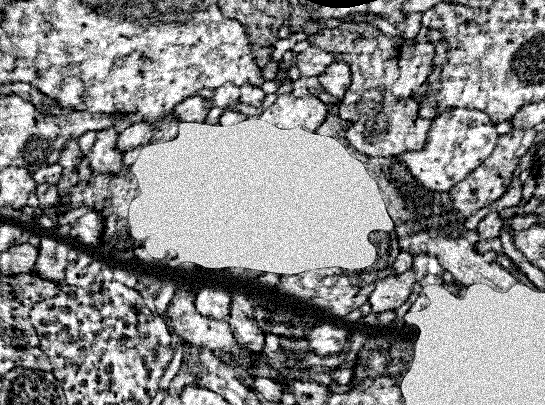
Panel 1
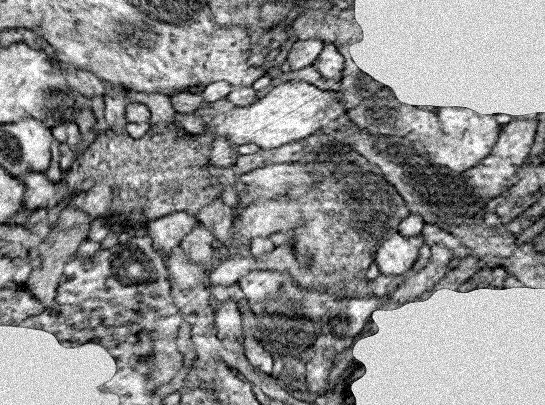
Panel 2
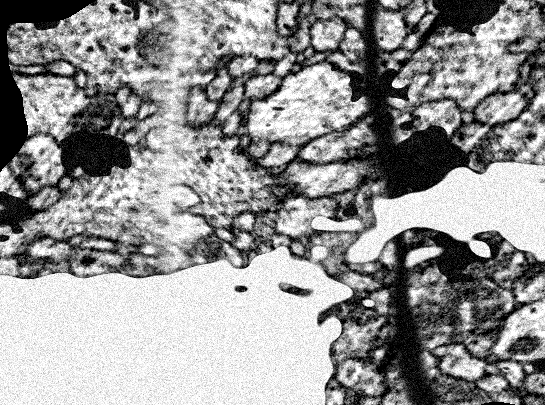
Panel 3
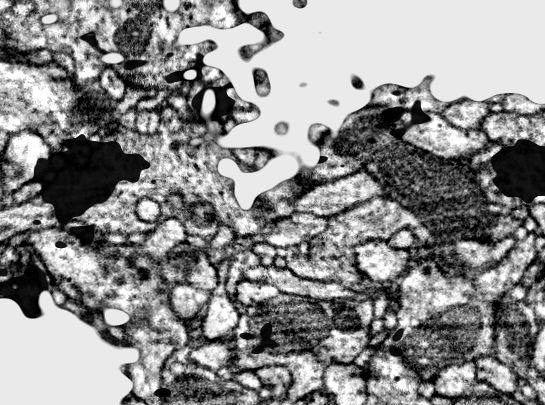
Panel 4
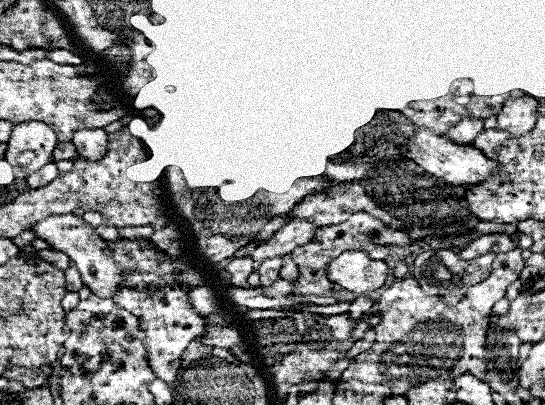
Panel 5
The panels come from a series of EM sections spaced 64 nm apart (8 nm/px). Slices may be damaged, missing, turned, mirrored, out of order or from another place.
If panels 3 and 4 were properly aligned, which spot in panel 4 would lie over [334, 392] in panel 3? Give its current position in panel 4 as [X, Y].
[320, 393]

